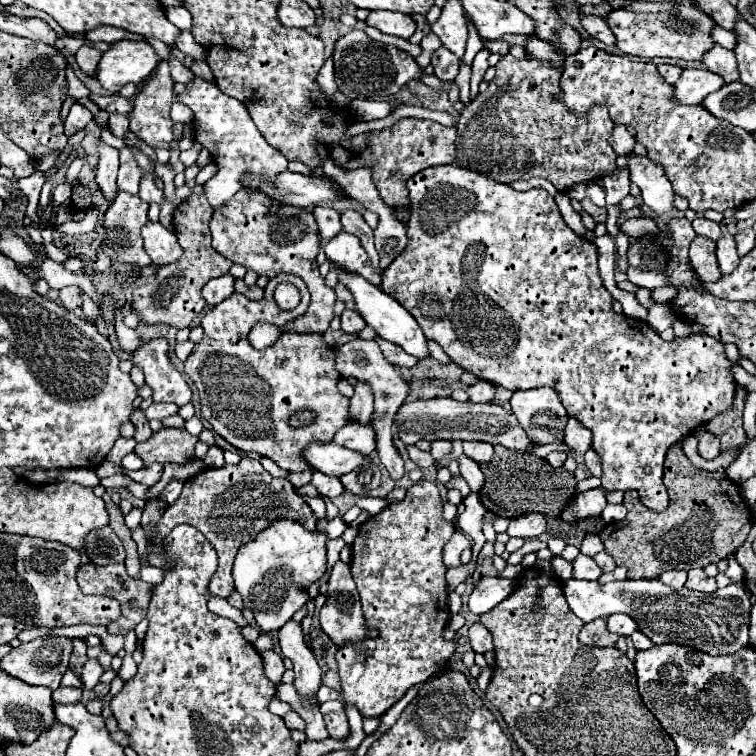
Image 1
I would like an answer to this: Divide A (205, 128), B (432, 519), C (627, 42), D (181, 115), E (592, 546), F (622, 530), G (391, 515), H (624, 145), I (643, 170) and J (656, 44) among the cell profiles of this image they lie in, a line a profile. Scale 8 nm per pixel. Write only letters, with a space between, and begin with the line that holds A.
A
B G
C J
D
E
F
H
I

